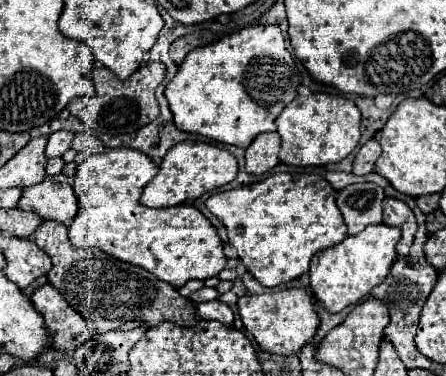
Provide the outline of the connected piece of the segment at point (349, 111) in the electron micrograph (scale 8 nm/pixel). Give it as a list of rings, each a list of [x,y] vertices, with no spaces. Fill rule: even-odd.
[[[312,93],[310,97],[298,95],[282,109],[276,125],[282,137],[280,161],[296,167],[338,163],[360,141],[360,109],[354,101],[330,93]]]

